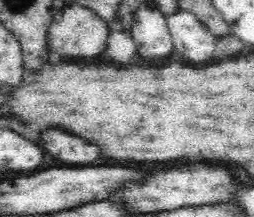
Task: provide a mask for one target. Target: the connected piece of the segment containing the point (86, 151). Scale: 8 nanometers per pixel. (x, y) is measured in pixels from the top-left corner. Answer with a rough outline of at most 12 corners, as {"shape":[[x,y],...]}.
{"shape":[[60,130],[42,134],[44,148],[62,162],[90,164],[98,148]]}

